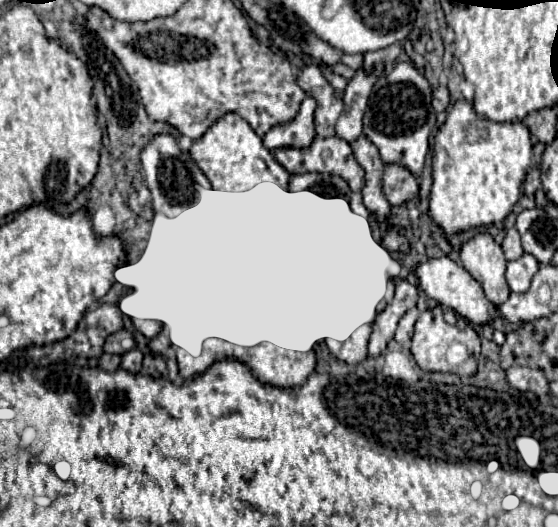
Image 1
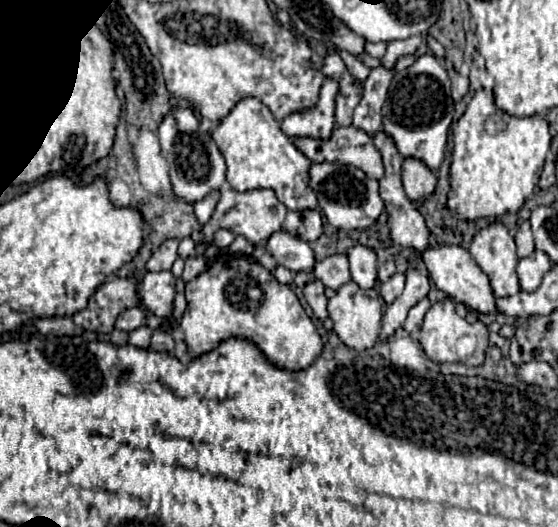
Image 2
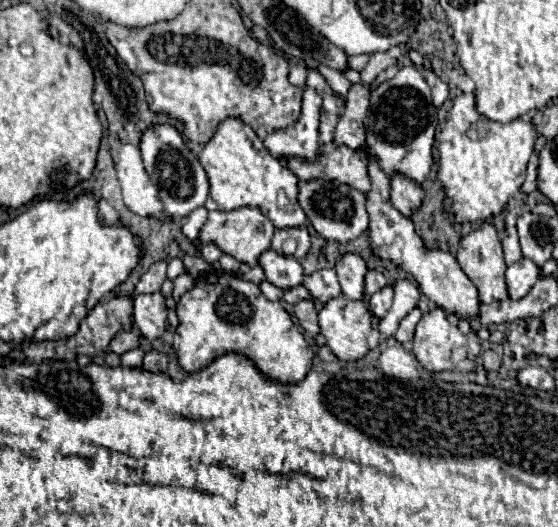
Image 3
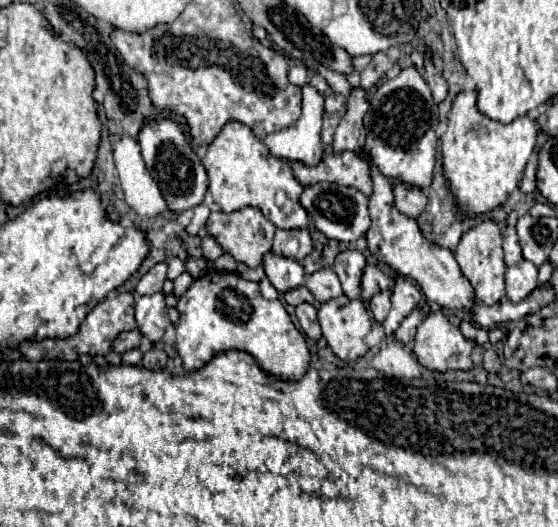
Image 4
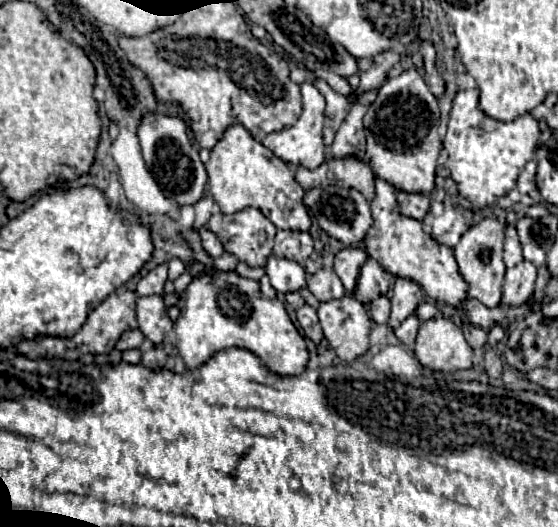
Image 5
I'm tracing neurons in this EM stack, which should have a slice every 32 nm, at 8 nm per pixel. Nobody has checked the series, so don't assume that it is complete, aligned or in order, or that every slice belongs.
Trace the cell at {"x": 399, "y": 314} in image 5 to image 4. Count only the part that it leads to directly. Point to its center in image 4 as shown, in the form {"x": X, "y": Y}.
{"x": 406, "y": 295}

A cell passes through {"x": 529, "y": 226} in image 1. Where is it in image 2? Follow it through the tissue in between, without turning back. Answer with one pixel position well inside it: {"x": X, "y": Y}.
{"x": 553, "y": 231}

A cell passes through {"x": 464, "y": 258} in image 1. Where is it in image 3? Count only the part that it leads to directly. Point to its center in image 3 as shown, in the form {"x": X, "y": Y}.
{"x": 481, "y": 255}

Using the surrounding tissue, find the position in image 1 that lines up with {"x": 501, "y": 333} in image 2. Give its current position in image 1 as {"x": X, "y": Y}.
{"x": 492, "y": 339}

